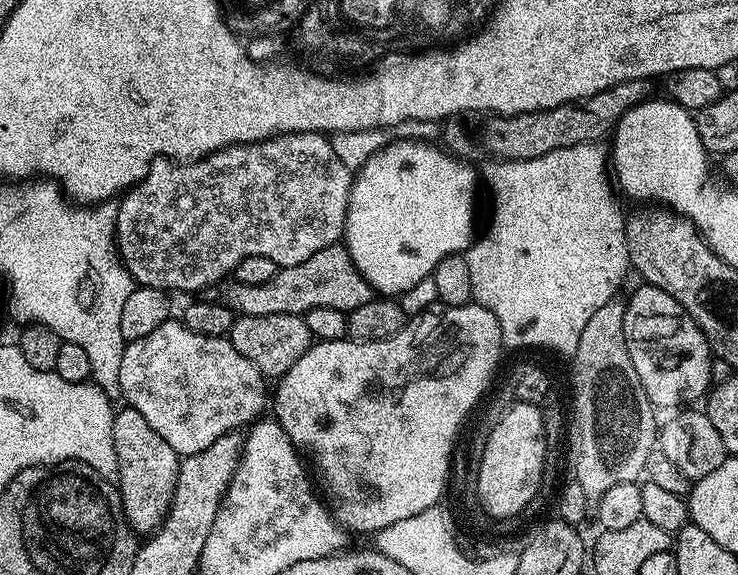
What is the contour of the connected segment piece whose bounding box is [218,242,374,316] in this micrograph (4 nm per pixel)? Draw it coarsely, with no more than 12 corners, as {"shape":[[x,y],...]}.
{"shape":[[340,242],[258,286],[224,282],[236,316],[347,314],[374,299]]}

